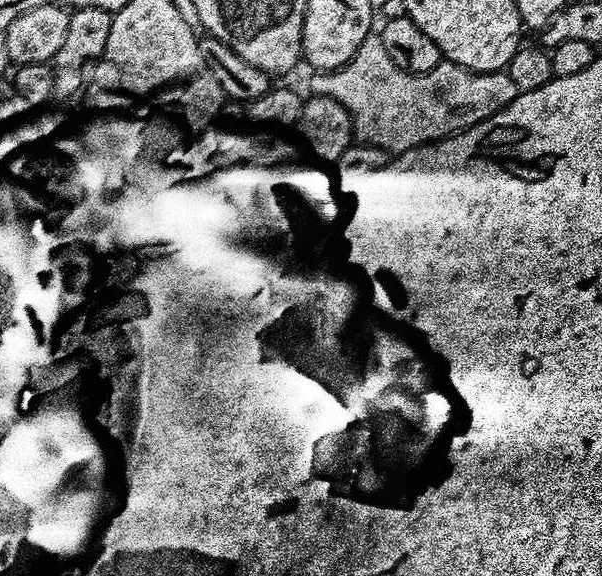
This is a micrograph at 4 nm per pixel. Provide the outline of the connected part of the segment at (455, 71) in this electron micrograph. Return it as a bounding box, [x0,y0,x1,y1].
[337,39,524,147]

